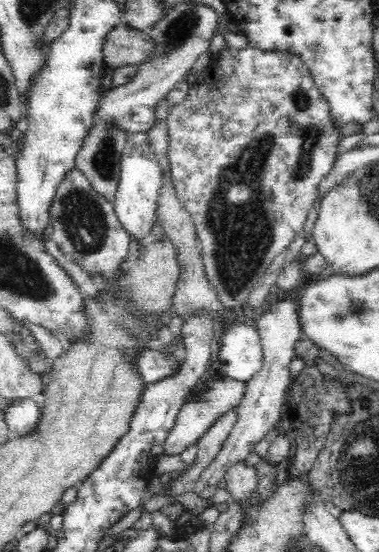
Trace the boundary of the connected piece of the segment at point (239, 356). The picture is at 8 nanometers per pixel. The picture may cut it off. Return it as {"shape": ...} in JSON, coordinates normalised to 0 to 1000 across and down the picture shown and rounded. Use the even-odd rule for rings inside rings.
{"shape":[[[636,585],[602,589],[580,616],[575,670],[649,694],[697,661],[694,632],[673,592]]]}

